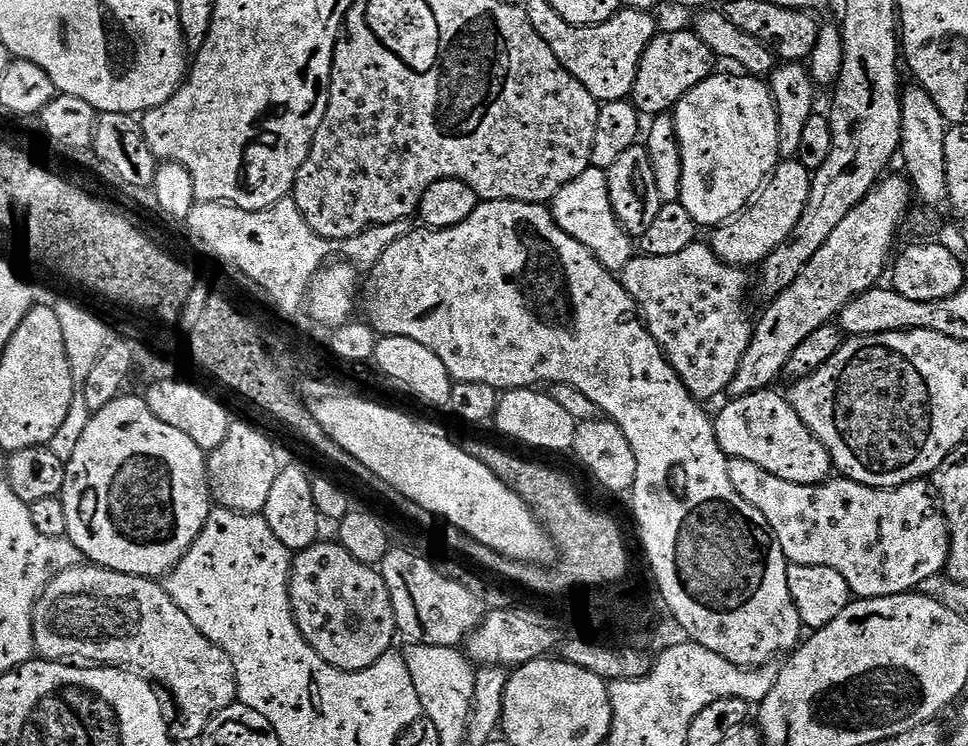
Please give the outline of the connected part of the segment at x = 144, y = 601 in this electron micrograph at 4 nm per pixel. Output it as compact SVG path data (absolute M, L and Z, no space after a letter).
M91 562L61 567L41 588L36 605L32 607L31 642L35 655L46 660L73 660L92 666L135 670L157 685L165 684L172 691L177 706L188 716L207 717L237 699L236 675L228 655L178 610L163 583L147 576L122 574L98 568Z

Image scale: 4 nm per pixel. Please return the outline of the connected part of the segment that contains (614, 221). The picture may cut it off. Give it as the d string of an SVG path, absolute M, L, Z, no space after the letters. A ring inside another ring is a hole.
M589 166L585 172L562 186L550 201L550 211L558 226L562 226L562 230L570 234L570 238L582 242L582 246L586 246L586 250L590 250L594 258L598 258L598 262L602 262L602 266L609 272L621 273L625 265L632 260L634 240L620 225L619 218L610 206L608 176L605 169Z

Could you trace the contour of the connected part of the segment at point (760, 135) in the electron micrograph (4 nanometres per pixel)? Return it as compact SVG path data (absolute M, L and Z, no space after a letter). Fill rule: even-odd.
M713 74L699 80L694 87L688 89L674 105L674 123L676 126L676 144L680 148L680 175L679 175L679 191L678 203L686 208L686 214L690 214L690 218L694 218L697 226L719 226L726 220L737 216L742 210L742 206L746 206L746 202L751 196L764 184L765 178L775 169L780 155L780 131L778 130L778 114L776 113L776 103L772 101L771 87L763 79L747 74L736 74L740 76L719 76Z

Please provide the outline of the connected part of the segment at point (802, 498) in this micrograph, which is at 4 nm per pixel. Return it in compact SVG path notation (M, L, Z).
M729 459L727 467L727 483L731 491L737 497L747 500L751 505L756 506L762 512L765 525L770 529L771 535L778 538L778 548L785 561L802 564L804 566L826 566L830 570L838 570L842 578L846 578L849 593L856 598L867 598L869 596L897 596L900 592L911 592L921 587L923 580L936 576L945 571L948 563L948 524L944 520L944 514L938 507L937 497L927 488L923 479L909 481L908 484L899 484L896 488L871 488L865 484L859 484L847 478L828 478L823 482L798 483L786 482L758 466L754 466L745 460Z

